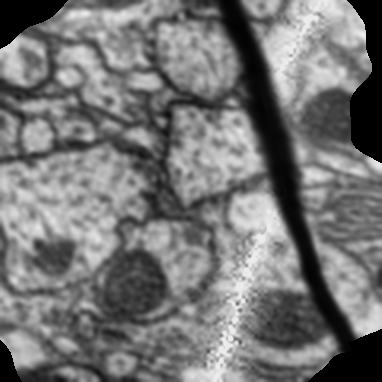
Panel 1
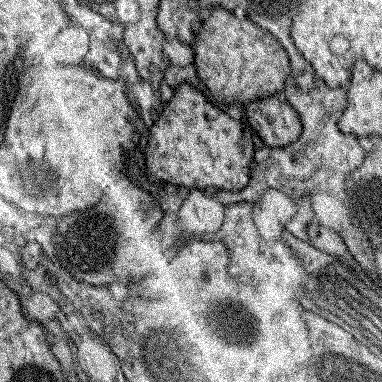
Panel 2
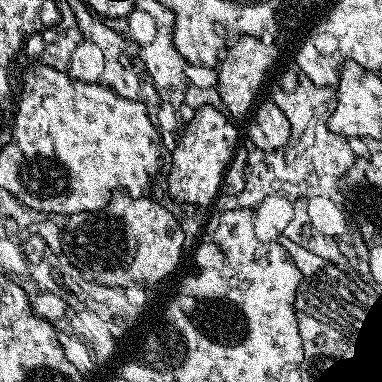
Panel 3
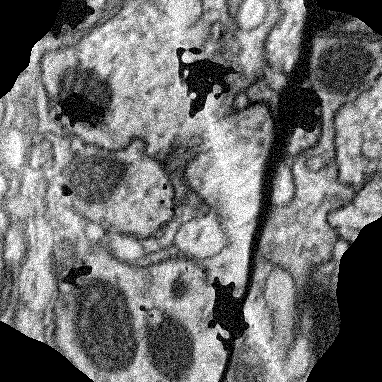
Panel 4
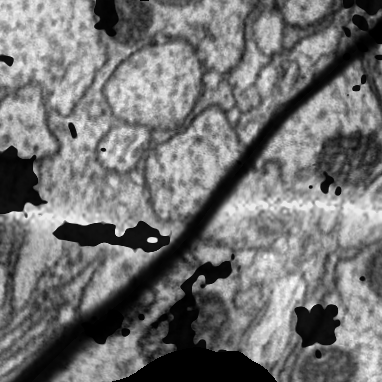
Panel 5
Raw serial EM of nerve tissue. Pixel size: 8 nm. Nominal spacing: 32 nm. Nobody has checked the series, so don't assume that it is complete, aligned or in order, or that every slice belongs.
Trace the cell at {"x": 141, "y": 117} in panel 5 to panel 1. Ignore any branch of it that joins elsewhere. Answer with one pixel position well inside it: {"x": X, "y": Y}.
{"x": 204, "y": 59}

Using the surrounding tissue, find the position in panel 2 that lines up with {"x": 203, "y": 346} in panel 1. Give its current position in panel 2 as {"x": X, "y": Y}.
{"x": 110, "y": 328}

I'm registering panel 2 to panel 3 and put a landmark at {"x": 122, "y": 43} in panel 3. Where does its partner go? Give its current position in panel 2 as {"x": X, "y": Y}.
{"x": 108, "y": 26}

